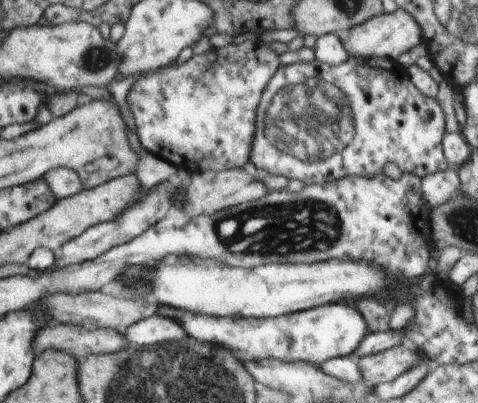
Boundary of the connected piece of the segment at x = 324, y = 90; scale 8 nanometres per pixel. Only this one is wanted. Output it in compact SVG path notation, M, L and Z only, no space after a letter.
M348 57L346 62L332 66L317 62L316 60L311 63L297 62L280 66L279 70L275 72L275 75L272 76L270 82L267 84L267 88L264 90L257 108L258 126L255 130L254 143L251 144L250 159L254 163L254 166L270 174L279 174L288 178L299 178L306 185L315 185L337 181L350 175L373 177L382 173L384 166L388 162L397 164L402 173L414 173L420 178L450 168L443 148L443 136L446 134L446 121L444 121L444 111L442 111L440 103L438 103L436 97L429 97L423 92L420 92L420 89L413 83L407 69L394 59L378 58L378 60L368 60L368 58Z

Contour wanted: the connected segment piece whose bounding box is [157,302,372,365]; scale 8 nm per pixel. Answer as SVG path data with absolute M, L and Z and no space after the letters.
M334 303L323 307L294 312L276 318L248 318L241 316L213 317L194 314L158 304L157 314L175 318L196 340L224 347L235 354L241 362L275 358L281 361L306 361L322 364L334 357L350 357L361 343L372 334L368 320L352 303Z

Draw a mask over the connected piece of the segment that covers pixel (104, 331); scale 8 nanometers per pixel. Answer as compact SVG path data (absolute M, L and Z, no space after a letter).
M59 325L59 326L42 326L37 333L33 348L36 350L36 356L48 349L60 349L67 352L82 362L90 355L103 355L106 353L115 353L130 346L129 340L116 329L98 327L90 329L80 325Z

